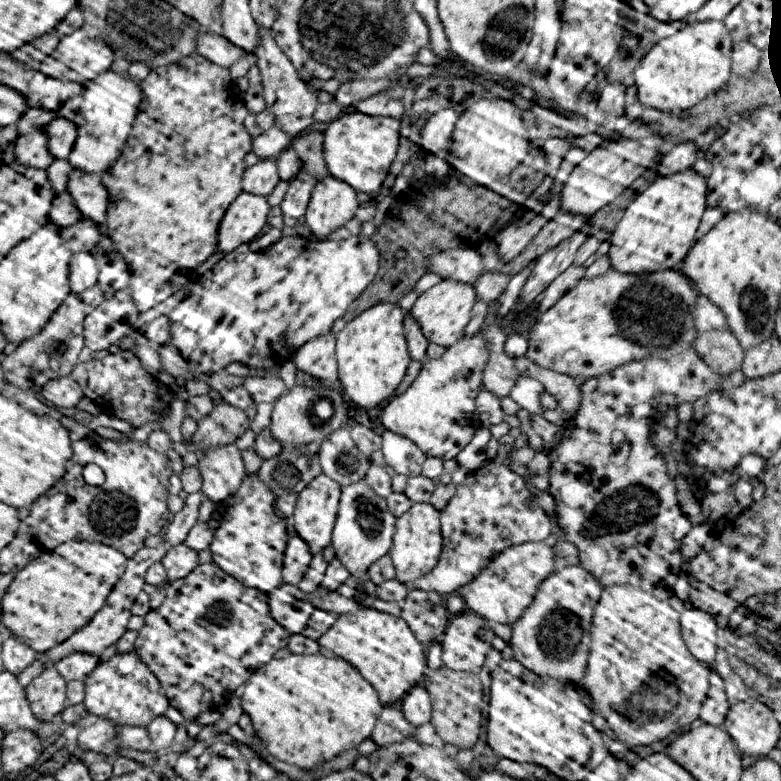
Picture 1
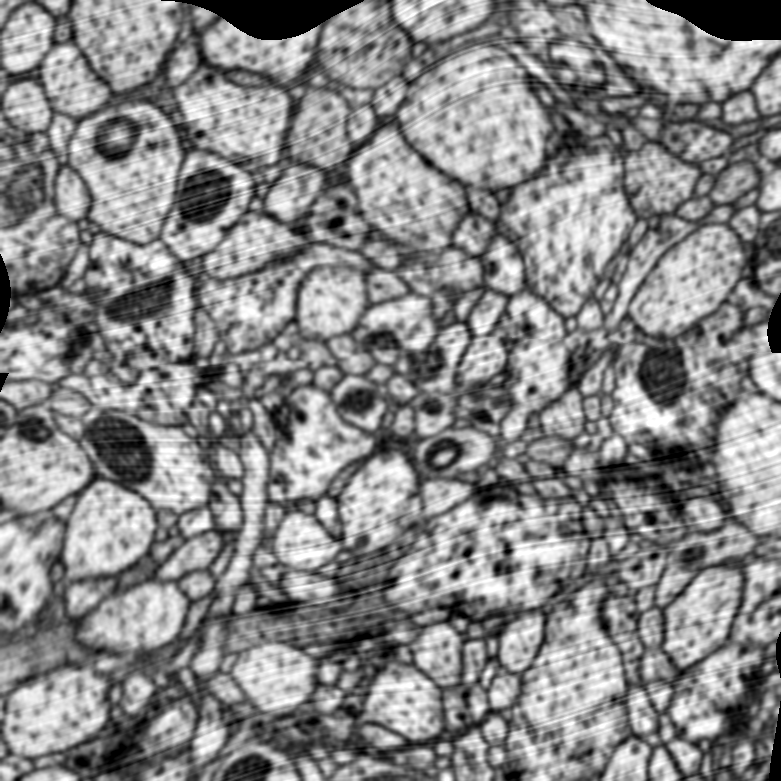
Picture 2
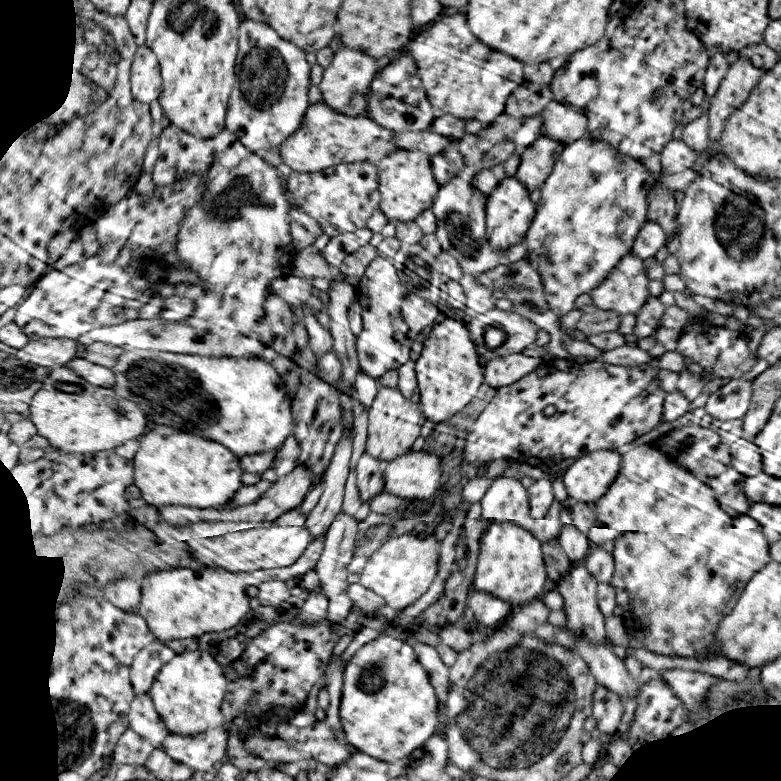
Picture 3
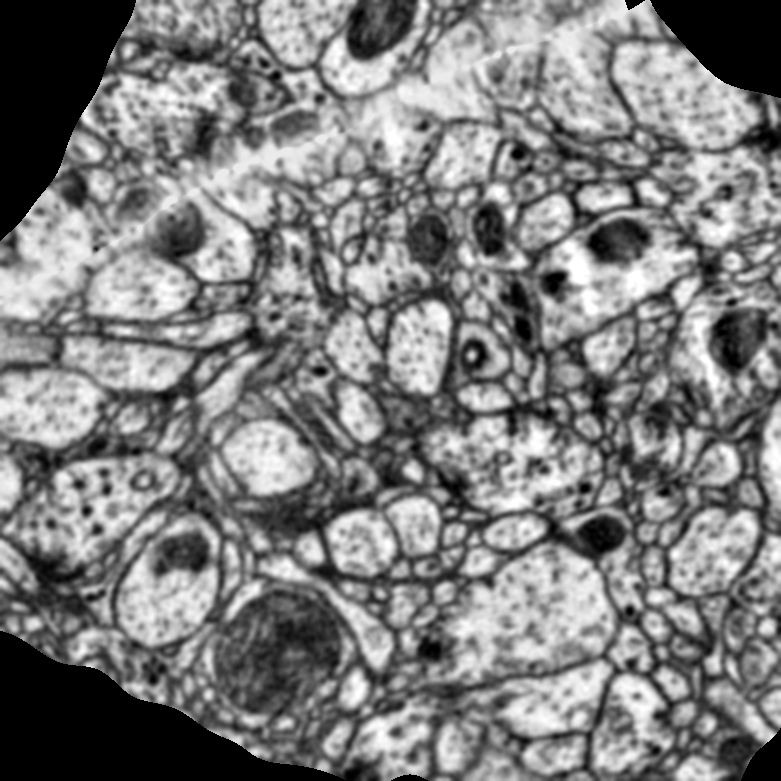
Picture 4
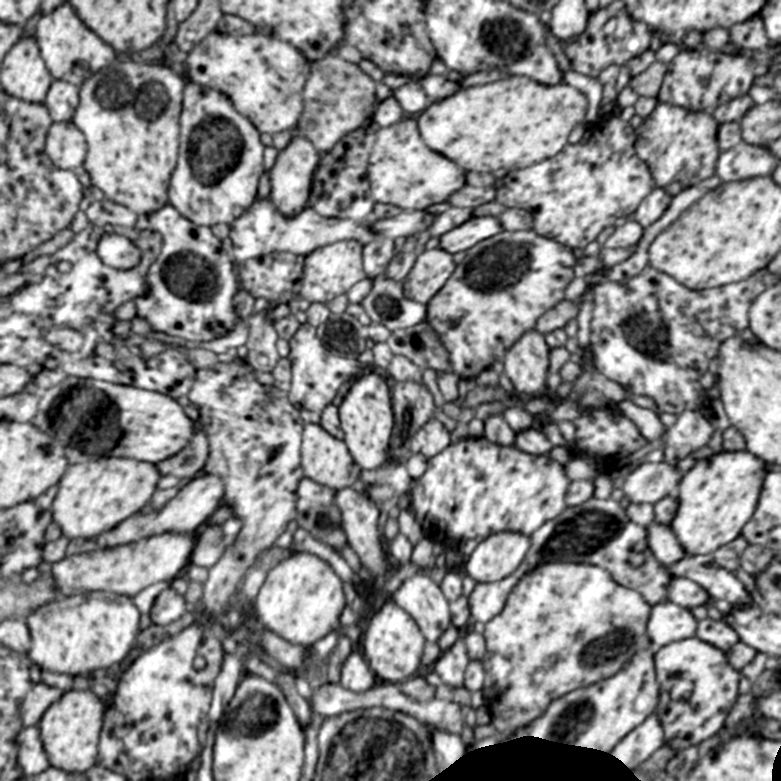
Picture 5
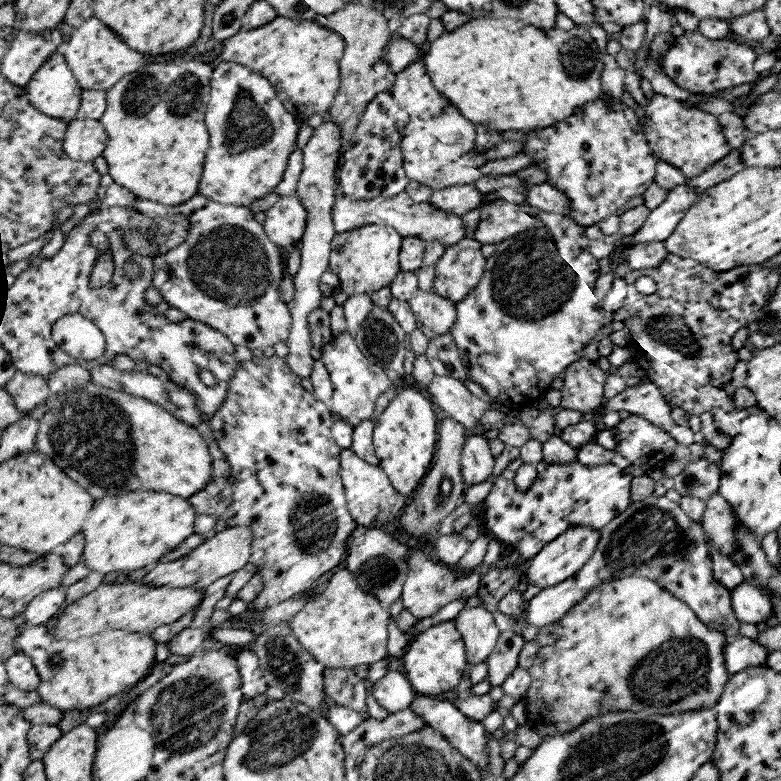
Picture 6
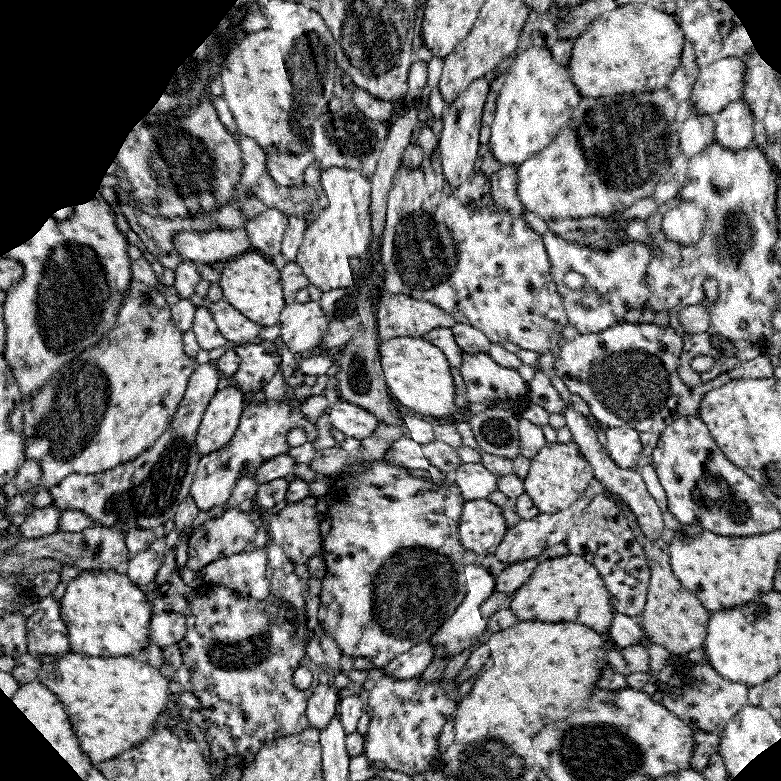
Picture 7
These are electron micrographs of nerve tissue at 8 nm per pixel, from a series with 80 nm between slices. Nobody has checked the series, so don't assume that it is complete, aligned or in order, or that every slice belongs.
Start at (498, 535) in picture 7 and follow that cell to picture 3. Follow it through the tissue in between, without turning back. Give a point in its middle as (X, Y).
(510, 211)

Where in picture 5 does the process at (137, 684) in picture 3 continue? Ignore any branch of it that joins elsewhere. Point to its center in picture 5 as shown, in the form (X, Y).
(43, 697)

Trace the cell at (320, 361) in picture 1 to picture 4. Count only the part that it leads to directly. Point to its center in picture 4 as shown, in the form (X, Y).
(489, 399)

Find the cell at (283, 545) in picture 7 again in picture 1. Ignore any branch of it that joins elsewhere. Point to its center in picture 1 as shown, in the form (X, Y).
(220, 470)

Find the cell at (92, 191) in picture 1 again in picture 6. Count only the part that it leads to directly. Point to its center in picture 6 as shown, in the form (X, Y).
(741, 654)

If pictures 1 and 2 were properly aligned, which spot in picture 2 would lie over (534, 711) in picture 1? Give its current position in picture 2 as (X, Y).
(238, 131)

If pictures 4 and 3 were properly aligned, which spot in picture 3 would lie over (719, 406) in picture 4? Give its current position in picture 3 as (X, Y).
(762, 299)

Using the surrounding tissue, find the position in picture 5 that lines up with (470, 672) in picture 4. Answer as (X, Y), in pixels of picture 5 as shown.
(536, 709)

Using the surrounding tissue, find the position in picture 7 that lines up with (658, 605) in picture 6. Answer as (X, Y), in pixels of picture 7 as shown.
(121, 449)

